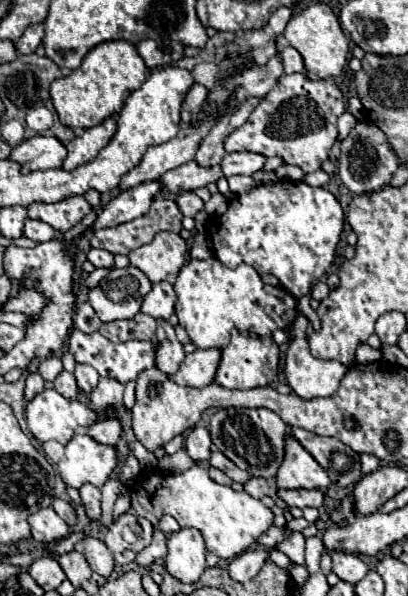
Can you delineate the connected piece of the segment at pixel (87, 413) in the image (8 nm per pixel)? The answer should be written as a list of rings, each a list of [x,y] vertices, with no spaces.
[[[46,389],[42,391],[42,395],[36,395],[28,405],[26,405],[26,423],[28,423],[28,429],[30,433],[40,441],[40,443],[46,443],[50,439],[66,445],[72,435],[76,433],[84,433],[88,429],[88,425],[92,425],[94,421],[102,421],[102,419],[118,419],[122,421],[122,413],[126,409],[106,409],[106,411],[94,411],[90,407],[90,401],[84,399],[66,399],[64,395],[60,395],[56,389]]]

